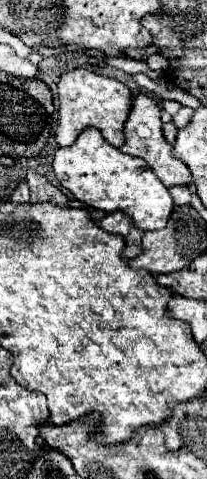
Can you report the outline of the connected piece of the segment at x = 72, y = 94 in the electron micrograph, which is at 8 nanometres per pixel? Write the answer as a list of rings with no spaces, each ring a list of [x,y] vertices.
[[[78,68],[62,74],[58,82],[58,100],[60,100],[60,124],[56,132],[56,142],[60,146],[72,146],[78,134],[86,128],[98,128],[102,136],[116,148],[124,144],[124,124],[132,108],[132,92],[122,82]]]

